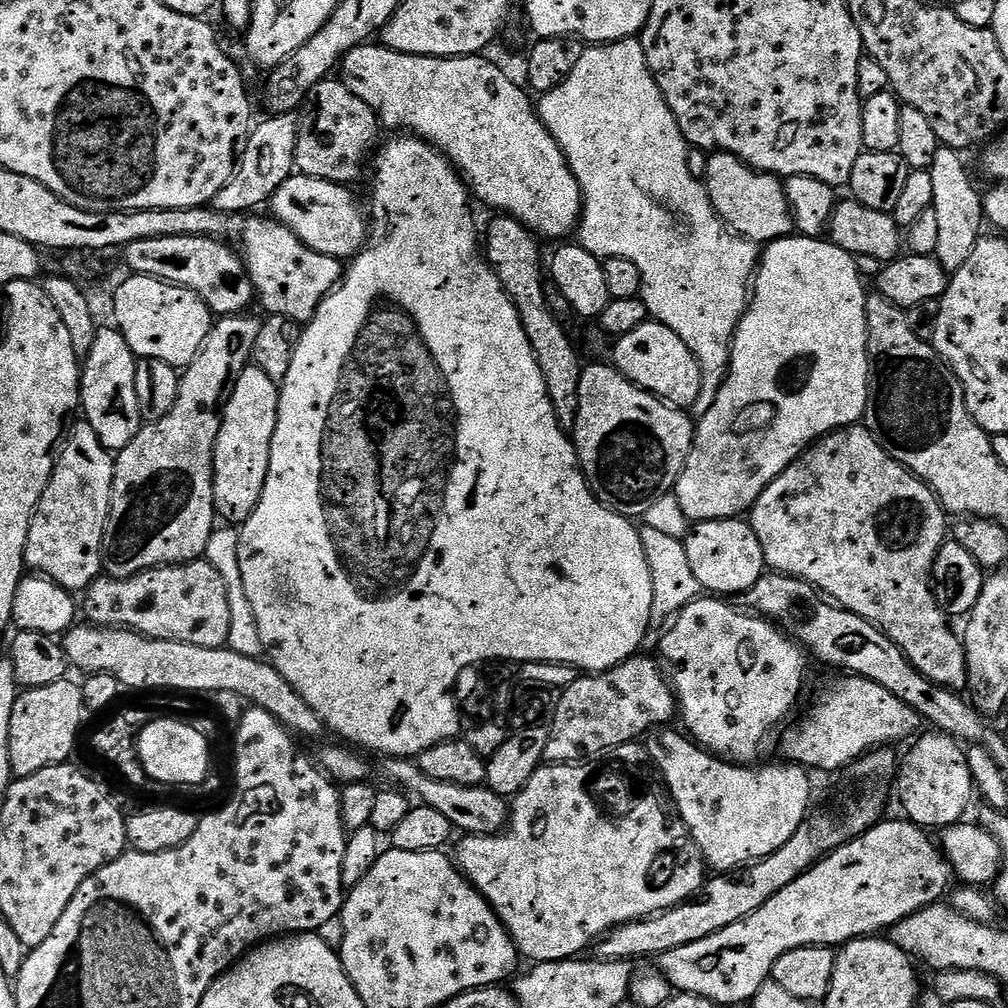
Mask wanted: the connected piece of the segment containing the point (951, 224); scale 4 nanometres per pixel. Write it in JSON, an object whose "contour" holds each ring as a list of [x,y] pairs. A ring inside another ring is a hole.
{"contour":[[[941,146],[938,154],[934,154],[930,169],[934,182],[931,208],[938,214],[938,250],[935,257],[950,274],[959,270],[970,259],[974,246],[986,228],[984,197],[981,189],[976,189],[976,184],[960,156],[963,155],[957,149]]]}

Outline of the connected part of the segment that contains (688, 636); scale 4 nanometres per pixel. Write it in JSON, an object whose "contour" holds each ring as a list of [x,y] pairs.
{"contour":[[[697,598],[687,604],[671,621],[669,632],[661,638],[660,652],[664,655],[663,663],[669,669],[676,668],[670,672],[670,683],[687,735],[701,748],[729,764],[752,766],[763,761],[763,756],[774,748],[776,727],[795,710],[804,675],[808,672],[809,657],[805,649],[773,621],[747,611],[739,612],[728,604],[731,603],[720,598]]]}

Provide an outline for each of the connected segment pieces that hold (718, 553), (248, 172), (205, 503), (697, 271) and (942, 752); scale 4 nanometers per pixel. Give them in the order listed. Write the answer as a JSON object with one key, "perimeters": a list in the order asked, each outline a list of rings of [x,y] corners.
{"perimeters":[[[[747,519],[705,520],[697,523],[682,543],[686,558],[690,558],[690,570],[694,570],[694,578],[705,593],[720,598],[746,594],[766,575],[762,542],[758,542],[758,534]]],[[[281,112],[279,114],[269,115],[269,120],[264,120],[255,125],[252,131],[248,133],[248,143],[244,145],[236,165],[235,172],[232,173],[230,182],[218,190],[218,194],[212,199],[211,207],[220,212],[242,212],[251,213],[253,210],[260,210],[260,207],[267,205],[272,199],[272,195],[294,175],[296,166],[296,143],[298,142],[299,119],[291,112]]],[[[252,314],[217,319],[202,350],[183,369],[174,410],[170,410],[166,418],[158,418],[158,422],[145,423],[134,442],[130,442],[130,446],[123,448],[115,457],[112,505],[104,531],[102,557],[102,568],[107,575],[121,580],[151,568],[163,568],[166,564],[188,564],[203,557],[206,542],[210,542],[212,529],[218,524],[214,506],[212,463],[220,429],[220,414],[232,385],[251,361],[260,326],[261,321],[255,320]]],[[[639,39],[616,40],[613,44],[585,47],[582,58],[578,58],[578,66],[574,66],[574,70],[570,70],[566,82],[562,82],[562,86],[543,93],[539,97],[538,111],[546,130],[550,130],[550,134],[564,151],[564,157],[574,174],[574,178],[578,178],[578,186],[584,199],[582,219],[578,225],[580,247],[590,254],[600,257],[601,261],[610,258],[626,258],[626,262],[634,262],[634,266],[638,266],[638,274],[642,274],[639,297],[643,300],[649,317],[655,323],[674,330],[674,334],[678,334],[678,338],[682,338],[682,342],[686,342],[686,346],[690,346],[690,350],[702,370],[702,390],[698,394],[698,402],[692,404],[690,412],[696,418],[705,416],[710,411],[710,406],[714,406],[714,398],[718,398],[718,390],[728,373],[728,363],[732,357],[732,339],[736,336],[736,327],[739,326],[741,318],[748,311],[750,285],[753,283],[758,261],[762,255],[761,249],[745,236],[737,236],[720,219],[710,202],[704,181],[696,180],[694,174],[690,174],[690,166],[686,166],[690,147],[688,139],[682,134],[670,106],[666,106],[666,98],[662,98],[662,90],[658,90],[658,82],[654,82],[652,71],[648,69],[644,48],[640,45]]],[[[932,730],[929,736],[923,736],[899,761],[900,804],[904,807],[903,815],[913,824],[925,830],[943,830],[952,824],[961,823],[972,796],[974,800],[968,753],[961,741],[953,740],[939,730]]]]}

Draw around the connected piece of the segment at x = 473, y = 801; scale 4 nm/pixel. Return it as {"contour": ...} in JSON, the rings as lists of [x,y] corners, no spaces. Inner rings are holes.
{"contour":[[[389,756],[383,761],[384,774],[390,779],[393,785],[404,789],[409,797],[415,798],[420,804],[430,806],[434,810],[439,810],[445,818],[452,823],[453,829],[457,833],[467,834],[469,836],[494,836],[497,832],[502,832],[507,829],[510,819],[510,804],[505,797],[494,794],[494,790],[490,790],[487,786],[458,786],[450,782],[442,782],[430,778],[420,768],[419,763],[415,759],[405,758],[402,756]]]}

